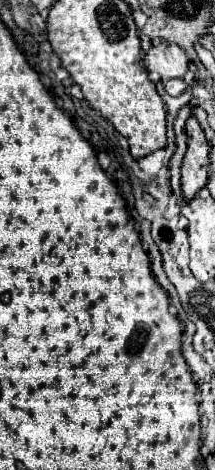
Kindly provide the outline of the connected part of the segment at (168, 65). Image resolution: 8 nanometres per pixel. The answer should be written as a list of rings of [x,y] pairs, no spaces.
[[[160,43],[154,45],[146,57],[144,57],[144,65],[148,71],[158,73],[162,81],[166,79],[176,79],[176,77],[184,77],[184,73],[188,71],[188,57],[186,53],[172,43]]]

